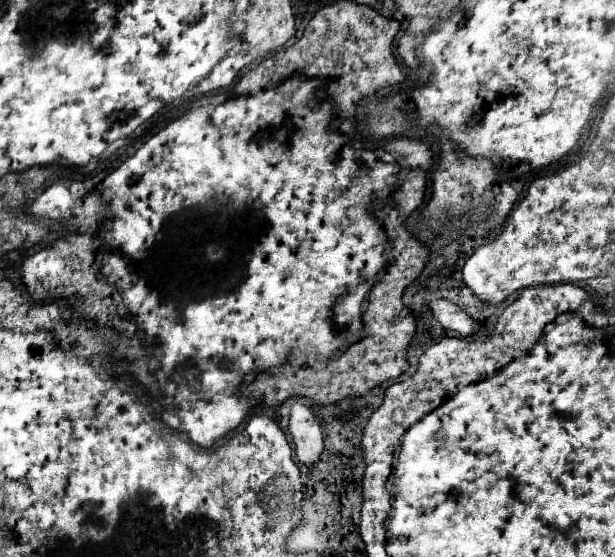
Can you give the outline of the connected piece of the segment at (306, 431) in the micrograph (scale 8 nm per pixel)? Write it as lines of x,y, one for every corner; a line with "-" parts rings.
296,402
290,412
290,434
296,444
296,458
312,468
322,456
324,436
312,410
300,402

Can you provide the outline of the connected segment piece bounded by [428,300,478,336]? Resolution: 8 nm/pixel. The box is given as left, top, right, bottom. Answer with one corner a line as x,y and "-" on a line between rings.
434,300
434,302
428,302
436,320
444,326
444,328
450,328
450,330
456,330
460,332
462,336
470,336
478,330
478,322
474,318
470,318
462,308
458,308
456,304
448,302
448,300

